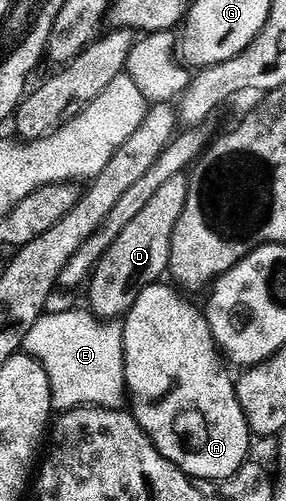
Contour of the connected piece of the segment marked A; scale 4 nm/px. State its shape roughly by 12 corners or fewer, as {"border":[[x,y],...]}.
{"border":[[142,290],[123,321],[130,411],[189,478],[254,433],[207,315]]}

